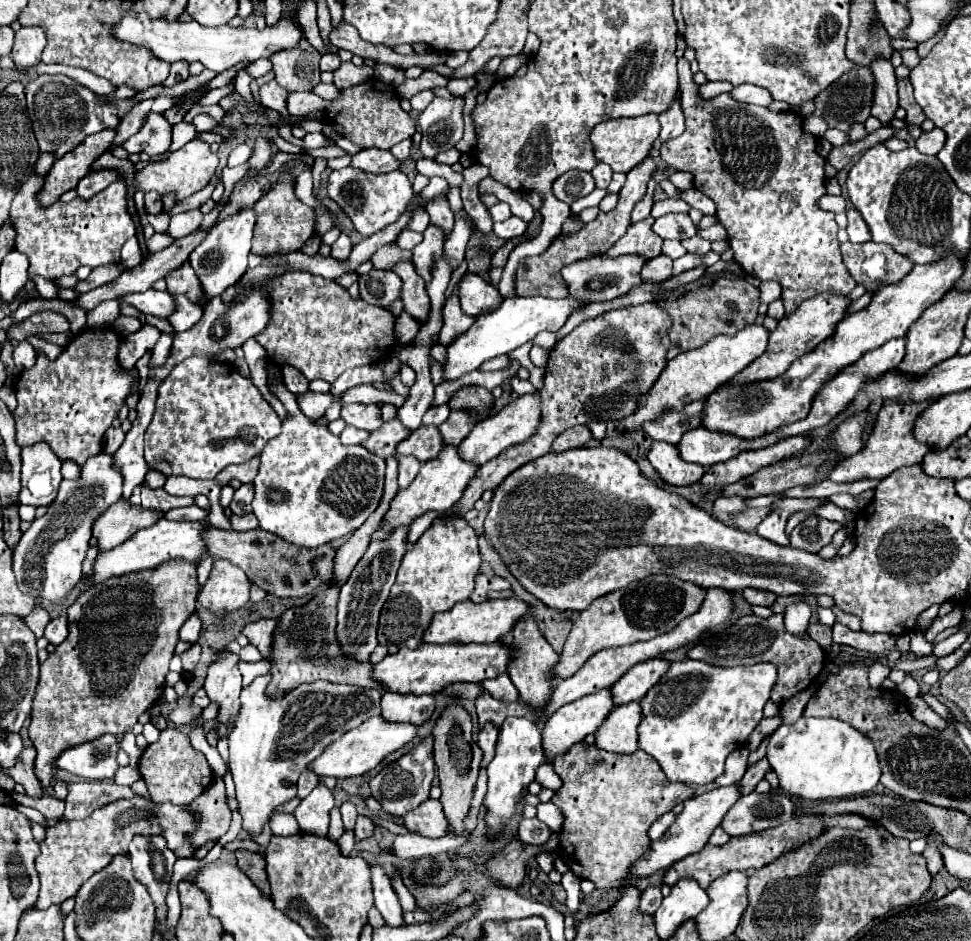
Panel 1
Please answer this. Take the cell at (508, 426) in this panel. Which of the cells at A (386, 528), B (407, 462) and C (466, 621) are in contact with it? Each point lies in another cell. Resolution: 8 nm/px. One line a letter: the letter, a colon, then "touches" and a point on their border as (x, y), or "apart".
A: touches (463, 459)
B: apart
C: apart

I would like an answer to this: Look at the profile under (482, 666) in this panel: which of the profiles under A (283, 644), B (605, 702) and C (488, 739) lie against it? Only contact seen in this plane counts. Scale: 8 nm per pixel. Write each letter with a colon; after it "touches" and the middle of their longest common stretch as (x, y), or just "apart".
A: touches (374, 678)
B: apart
C: apart

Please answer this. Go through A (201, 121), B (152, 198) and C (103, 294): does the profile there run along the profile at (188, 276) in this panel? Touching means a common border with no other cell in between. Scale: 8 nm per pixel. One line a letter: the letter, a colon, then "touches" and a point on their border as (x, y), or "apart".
A: apart
B: apart
C: touches (175, 268)

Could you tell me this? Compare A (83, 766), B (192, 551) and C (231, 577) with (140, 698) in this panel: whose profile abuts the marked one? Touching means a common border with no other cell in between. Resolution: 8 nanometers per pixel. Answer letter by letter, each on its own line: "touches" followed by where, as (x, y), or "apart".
A: touches (81, 743)
B: touches (140, 570)
C: touches (197, 595)

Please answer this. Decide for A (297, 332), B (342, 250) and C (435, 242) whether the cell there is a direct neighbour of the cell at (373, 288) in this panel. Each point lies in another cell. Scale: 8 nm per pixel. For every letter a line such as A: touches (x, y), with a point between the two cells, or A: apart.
A: touches (371, 304)
B: apart
C: apart

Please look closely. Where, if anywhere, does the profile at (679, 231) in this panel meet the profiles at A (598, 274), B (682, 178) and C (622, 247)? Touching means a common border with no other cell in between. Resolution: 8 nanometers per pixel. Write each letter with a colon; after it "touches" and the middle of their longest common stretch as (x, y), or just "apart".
A: apart
B: apart
C: touches (655, 232)

